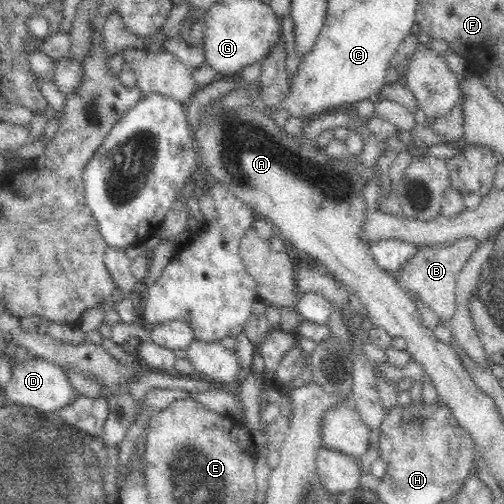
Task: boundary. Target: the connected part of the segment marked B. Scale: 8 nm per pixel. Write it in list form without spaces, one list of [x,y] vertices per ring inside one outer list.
[[[458,238],[450,244],[436,247],[420,247],[418,252],[394,275],[397,283],[410,295],[415,296],[430,308],[439,318],[439,324],[450,322],[455,312],[455,288],[458,273],[476,250],[478,241],[474,238]]]

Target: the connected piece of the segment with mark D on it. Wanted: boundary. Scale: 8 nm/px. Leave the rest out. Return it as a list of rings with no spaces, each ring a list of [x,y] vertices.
[[[28,357],[22,360],[14,358],[11,371],[10,381],[4,391],[8,403],[31,407],[38,410],[39,413],[57,413],[78,397],[77,391],[68,381],[64,369],[41,357]]]

